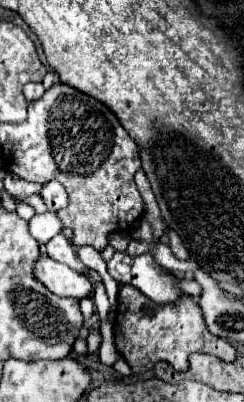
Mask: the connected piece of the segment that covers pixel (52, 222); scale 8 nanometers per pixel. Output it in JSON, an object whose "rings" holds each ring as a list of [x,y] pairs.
{"rings":[[[45,212],[45,214],[35,214],[29,220],[29,230],[39,244],[47,244],[55,234],[59,234],[63,224],[59,222],[59,216],[55,212]]]}

